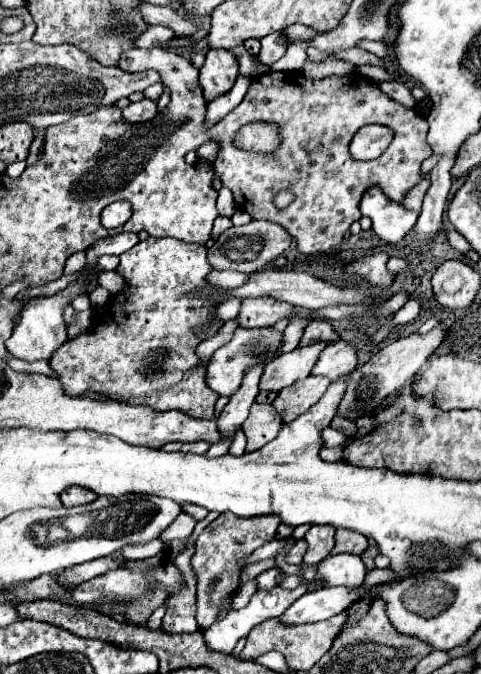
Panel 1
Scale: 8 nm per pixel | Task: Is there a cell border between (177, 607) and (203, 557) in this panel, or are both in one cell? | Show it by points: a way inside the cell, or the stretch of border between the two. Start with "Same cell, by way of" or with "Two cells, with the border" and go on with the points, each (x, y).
Two cells, with the border (194, 546), (195, 550), (190, 564), (196, 579), (197, 610), (195, 617), (199, 624), (199, 629)

